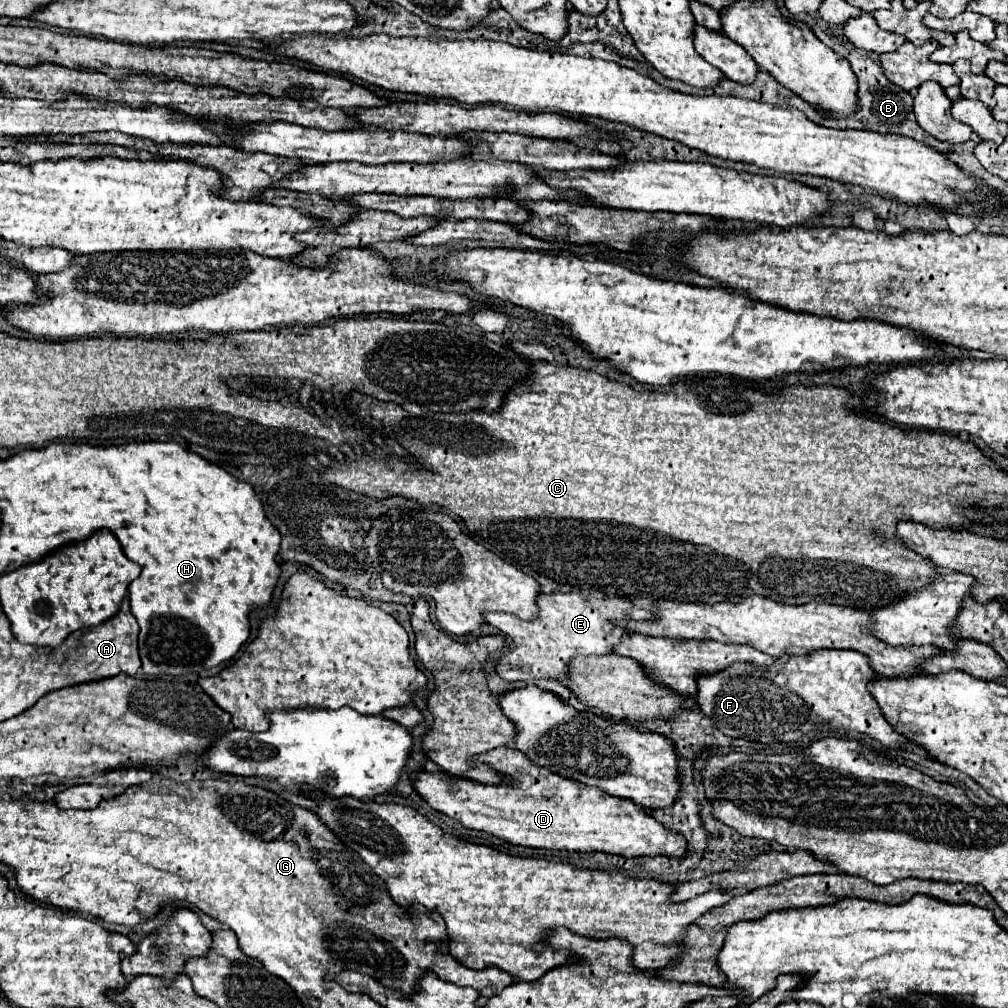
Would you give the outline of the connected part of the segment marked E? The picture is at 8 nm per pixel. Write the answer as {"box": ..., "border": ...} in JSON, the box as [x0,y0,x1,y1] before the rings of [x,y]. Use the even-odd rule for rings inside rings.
{"box":[486,593,656,681],"border":[[[554,593],[538,595],[540,615],[534,621],[522,621],[508,613],[488,613],[486,623],[500,629],[514,641],[514,649],[504,655],[496,671],[506,681],[532,681],[532,679],[554,679],[566,681],[570,677],[570,661],[578,655],[610,655],[614,645],[620,643],[622,635],[630,631],[616,625],[616,621],[631,618],[654,621],[656,615],[650,611],[635,610],[624,597],[605,599],[582,599],[578,593]],[[634,611],[634,614],[633,614]]]}

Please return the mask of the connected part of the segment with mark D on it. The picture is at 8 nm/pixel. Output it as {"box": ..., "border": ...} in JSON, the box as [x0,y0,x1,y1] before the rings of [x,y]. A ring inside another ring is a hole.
{"box":[412,747,688,859],"border":[[[514,747],[492,749],[478,757],[478,761],[488,763],[498,773],[512,775],[518,785],[482,785],[468,779],[422,771],[412,775],[416,791],[426,797],[432,809],[446,813],[464,827],[488,831],[512,845],[604,851],[624,857],[666,855],[682,859],[688,853],[688,841],[684,835],[670,831],[632,799],[614,797],[596,787],[584,787],[572,779],[564,779],[546,767],[538,767]]]}

